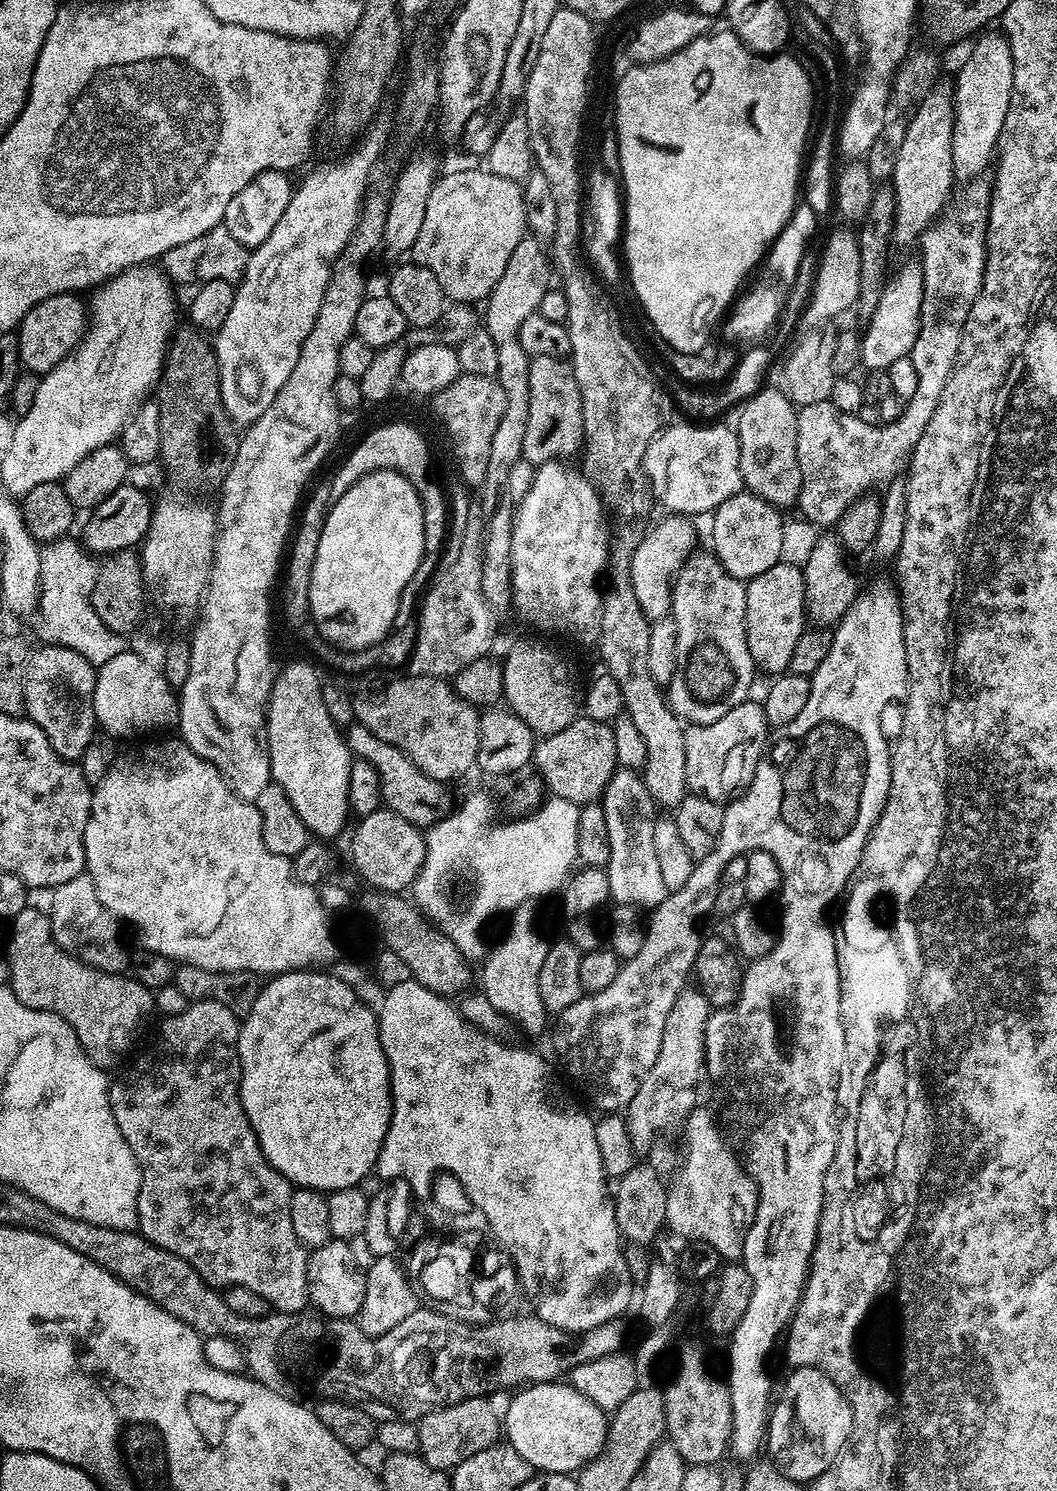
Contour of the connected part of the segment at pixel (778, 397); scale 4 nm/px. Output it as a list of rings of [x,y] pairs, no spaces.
[[[765,386],[745,400],[734,429],[741,455],[743,487],[775,508],[787,510],[799,501],[802,486],[802,470],[798,466],[798,408],[787,392],[776,388]]]

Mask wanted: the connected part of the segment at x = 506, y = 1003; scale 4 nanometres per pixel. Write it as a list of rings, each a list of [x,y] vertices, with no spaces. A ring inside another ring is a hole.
[[[531,903],[520,904],[511,913],[508,933],[497,942],[482,962],[478,984],[486,994],[490,1006],[498,1010],[513,1025],[516,1024],[528,1036],[536,1036],[548,1024],[550,1013],[542,1002],[542,990],[538,990],[538,974],[542,974],[542,962],[546,962],[549,941],[536,929],[536,912]]]

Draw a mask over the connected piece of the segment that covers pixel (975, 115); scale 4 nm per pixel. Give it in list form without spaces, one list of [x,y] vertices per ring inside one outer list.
[[[985,31],[979,37],[981,40],[973,46],[972,53],[965,58],[954,79],[954,170],[960,182],[979,177],[983,173],[980,171],[988,162],[991,163],[1000,142],[1000,131],[1004,129],[1008,107],[1012,105],[1014,62],[1008,38],[999,31],[992,31]]]

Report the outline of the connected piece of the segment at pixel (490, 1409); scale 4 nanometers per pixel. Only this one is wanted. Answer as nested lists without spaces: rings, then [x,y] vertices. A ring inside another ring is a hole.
[[[479,1396],[469,1400],[459,1400],[445,1408],[436,1408],[418,1421],[420,1429],[420,1449],[418,1455],[430,1466],[441,1470],[451,1470],[466,1458],[486,1450],[486,1446],[497,1443],[502,1436],[502,1416],[492,1405],[491,1399]]]

